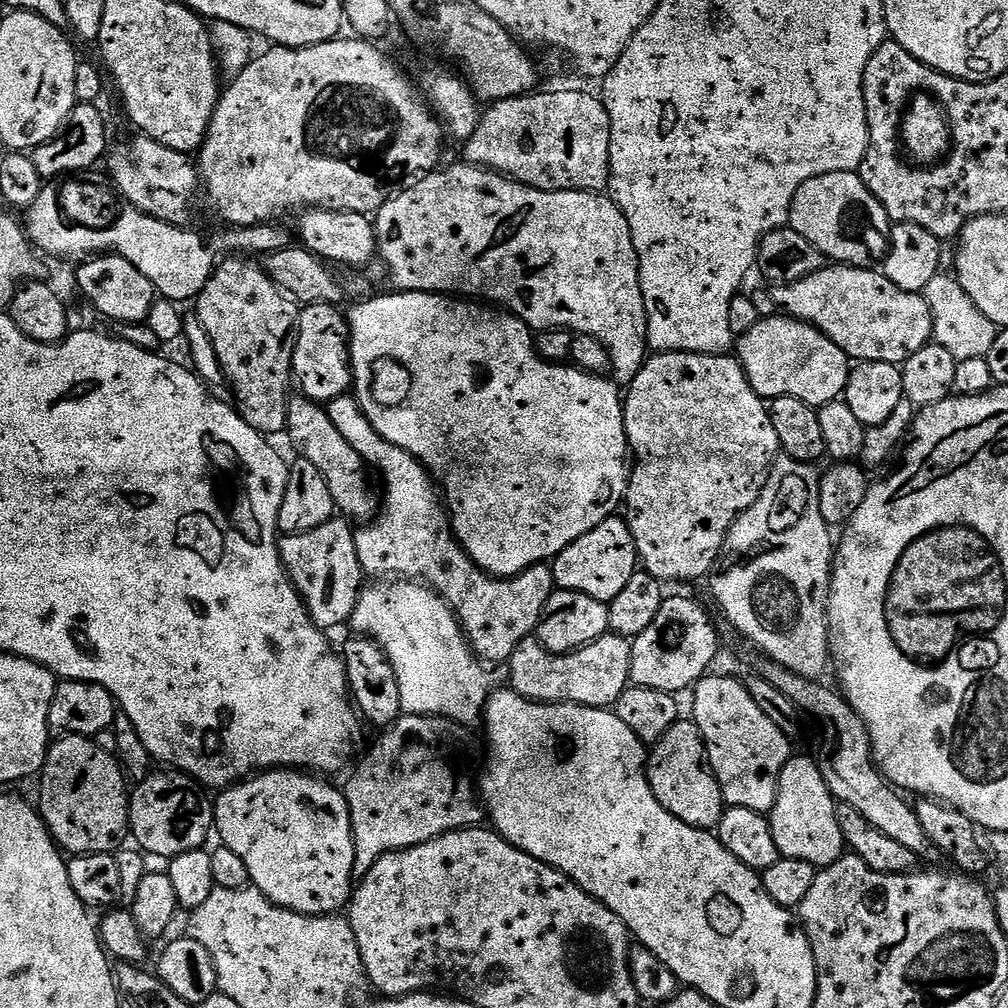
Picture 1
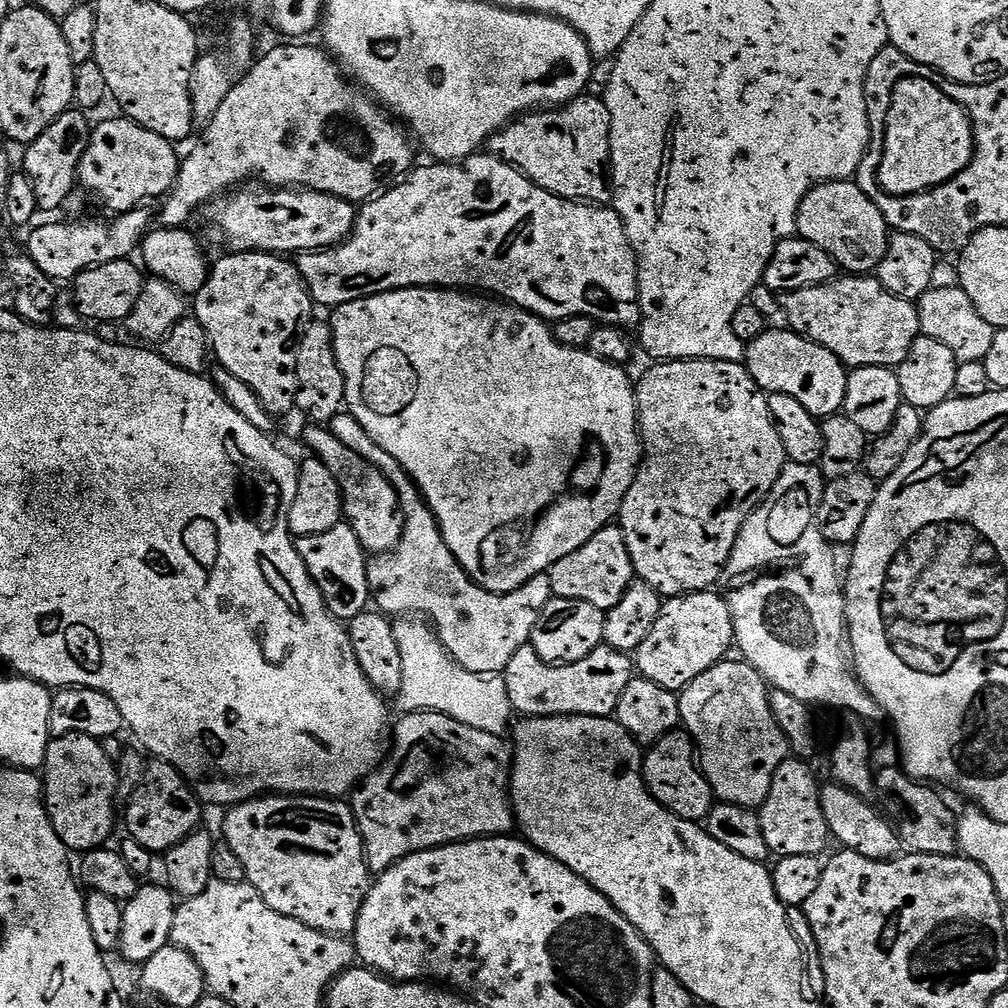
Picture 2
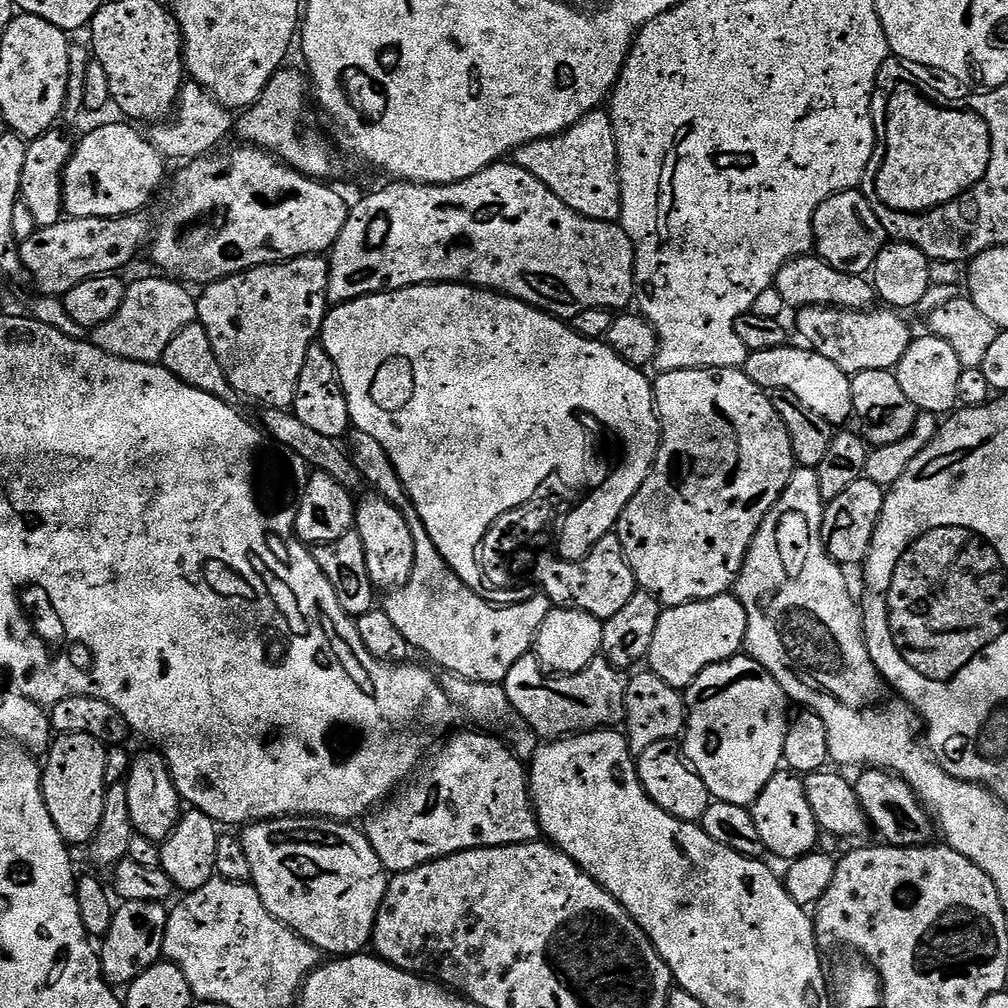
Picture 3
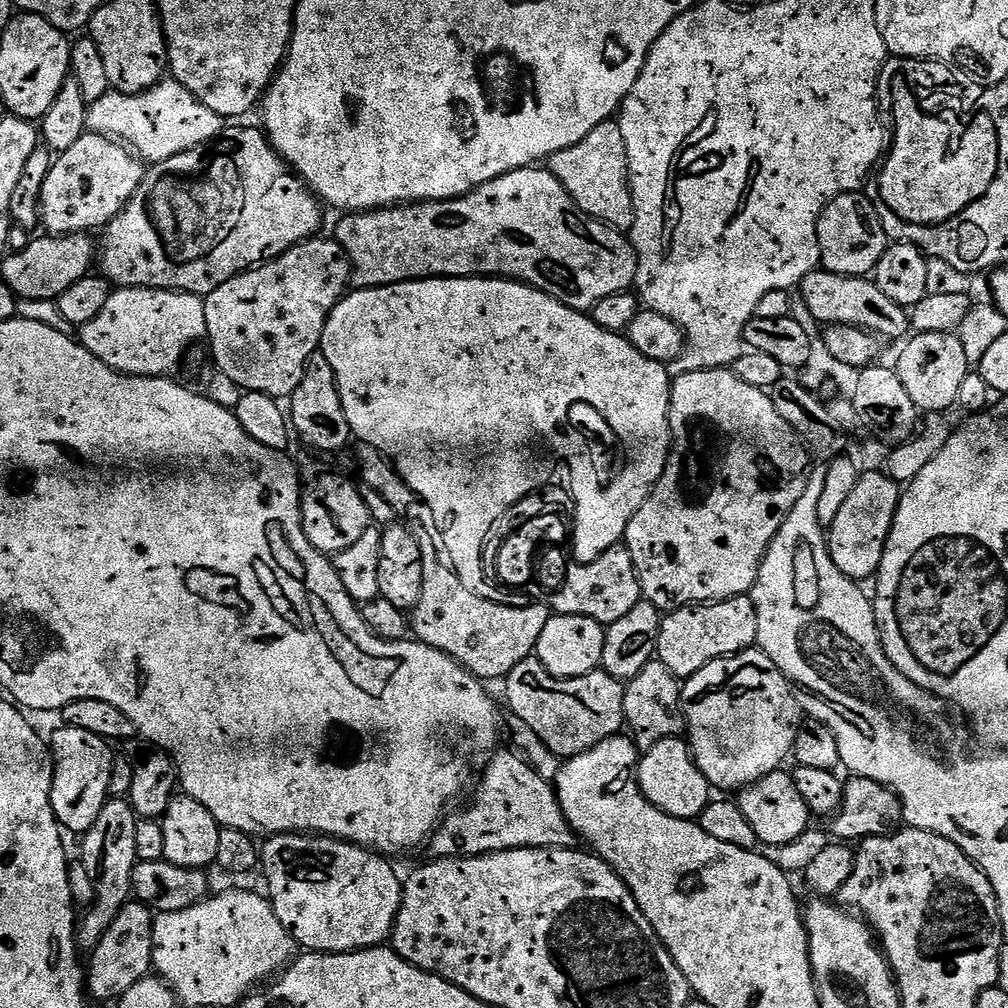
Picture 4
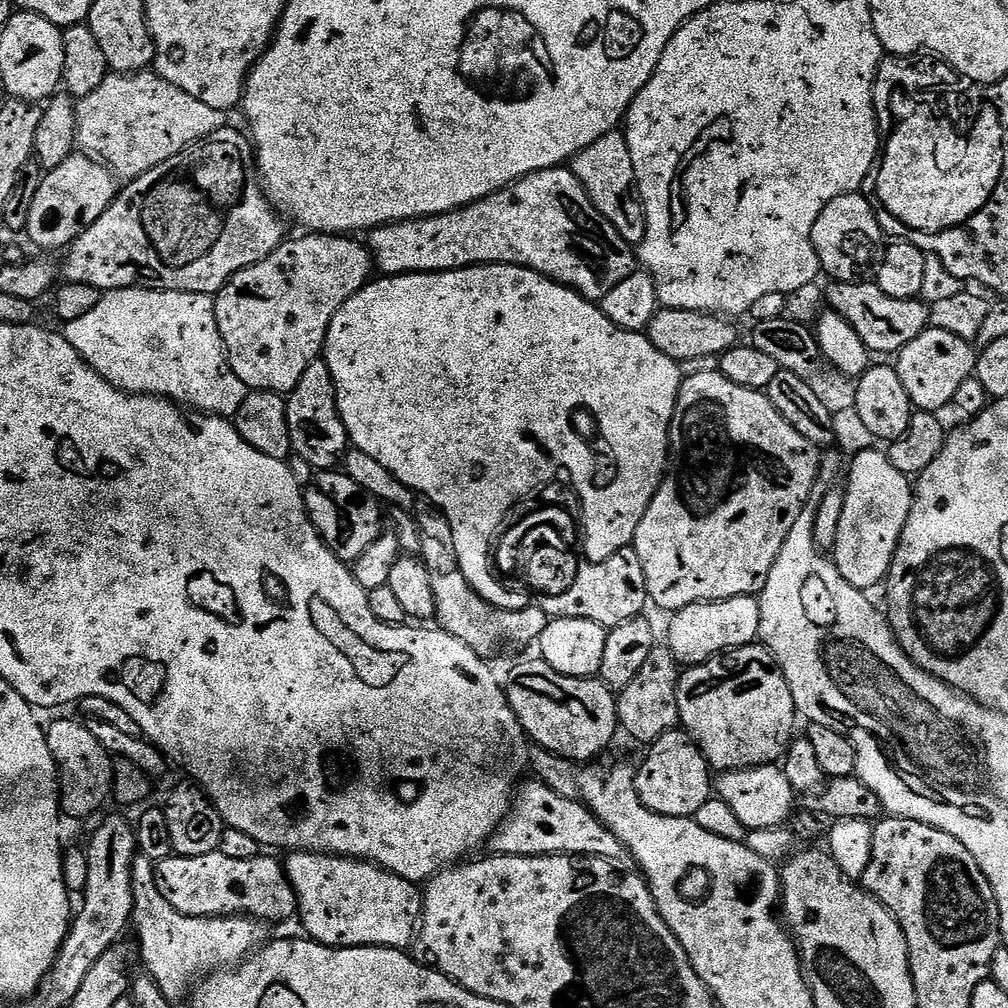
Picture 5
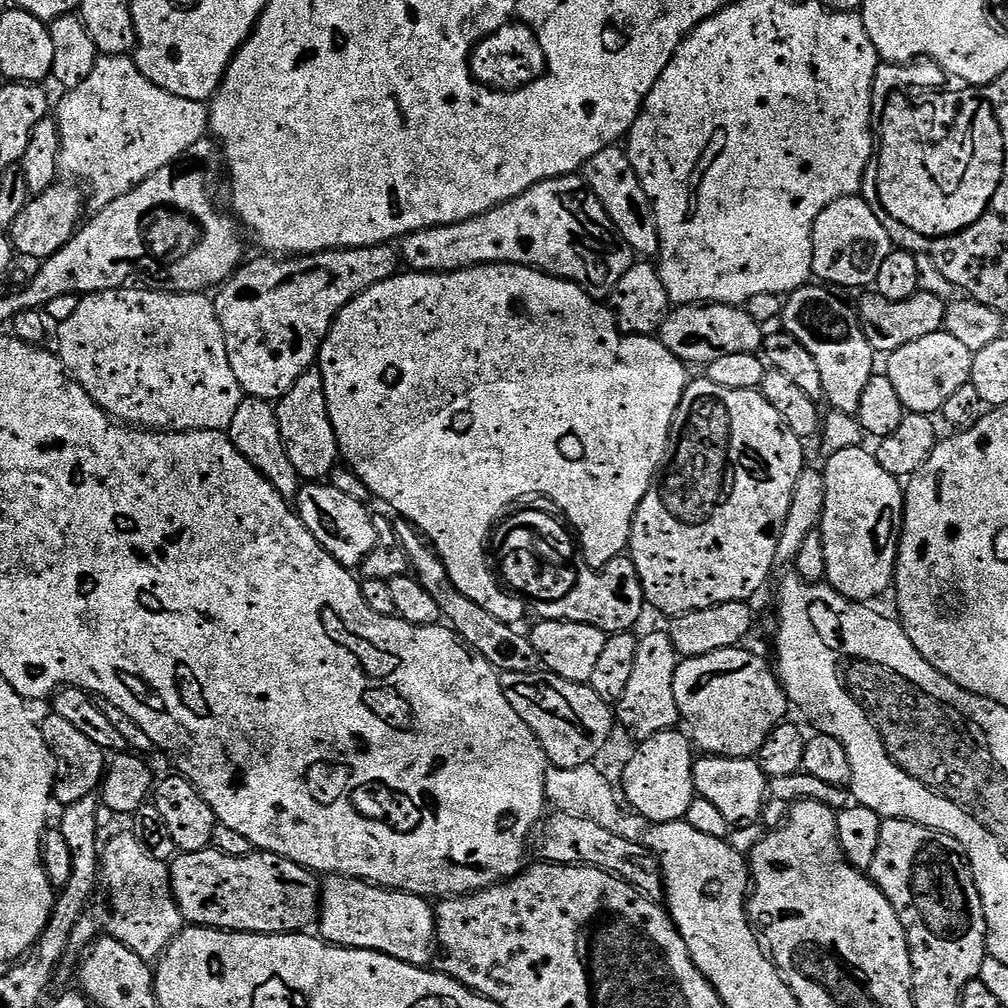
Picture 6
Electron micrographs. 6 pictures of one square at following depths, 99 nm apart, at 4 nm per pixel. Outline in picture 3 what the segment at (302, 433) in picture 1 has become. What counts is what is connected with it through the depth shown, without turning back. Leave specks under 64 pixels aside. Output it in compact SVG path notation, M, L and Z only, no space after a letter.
M371 494L356 505L356 523L354 531L362 538L366 550L366 570L370 574L373 589L391 590L401 588L414 570L414 534L413 521L404 517L399 503L380 494Z

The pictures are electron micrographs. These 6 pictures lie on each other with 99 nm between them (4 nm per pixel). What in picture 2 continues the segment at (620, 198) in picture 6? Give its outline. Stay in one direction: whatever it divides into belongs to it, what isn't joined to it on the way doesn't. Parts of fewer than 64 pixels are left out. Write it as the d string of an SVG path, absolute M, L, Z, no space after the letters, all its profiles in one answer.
M592 95L571 100L559 110L537 110L513 120L493 134L487 151L563 200L611 205L610 110L599 95Z

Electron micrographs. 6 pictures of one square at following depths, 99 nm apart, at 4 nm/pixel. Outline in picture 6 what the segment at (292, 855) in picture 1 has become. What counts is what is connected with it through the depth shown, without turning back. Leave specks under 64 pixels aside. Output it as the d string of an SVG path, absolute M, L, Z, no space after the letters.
M329 875L323 881L318 932L329 944L340 948L381 952L417 966L431 965L432 955L434 960L438 952L436 909L425 897L382 888L352 876Z

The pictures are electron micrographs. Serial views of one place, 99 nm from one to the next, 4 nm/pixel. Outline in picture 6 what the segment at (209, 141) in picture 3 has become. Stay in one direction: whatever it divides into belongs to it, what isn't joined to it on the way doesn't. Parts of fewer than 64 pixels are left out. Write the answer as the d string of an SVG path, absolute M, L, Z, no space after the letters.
M101 55L90 78L65 96L68 97L58 115L60 163L65 173L77 176L72 178L85 180L80 182L86 185L91 199L92 196L96 199L96 208L100 210L146 182L146 178L158 174L158 170L170 168L181 158L187 157L192 147L210 132L210 108L205 101L178 98L178 94L170 94L162 90L162 86L154 86L154 82L142 74L131 55Z

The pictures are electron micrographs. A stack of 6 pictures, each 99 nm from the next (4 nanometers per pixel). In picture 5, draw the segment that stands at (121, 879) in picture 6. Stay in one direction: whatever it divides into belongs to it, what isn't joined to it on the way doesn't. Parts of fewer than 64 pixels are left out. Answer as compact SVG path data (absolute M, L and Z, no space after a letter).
M137 855L132 862L132 916L131 927L136 927L140 939L140 956L144 959L143 971L162 990L166 999L179 1002L189 995L198 978L217 970L227 969L248 959L249 955L265 943L265 925L250 916L183 916L162 898L156 889L153 861Z

